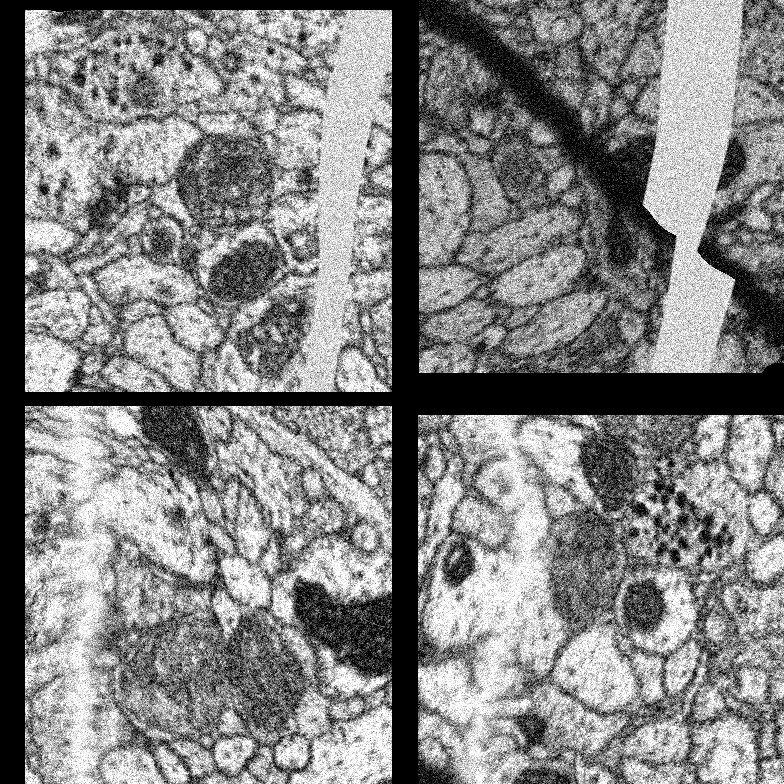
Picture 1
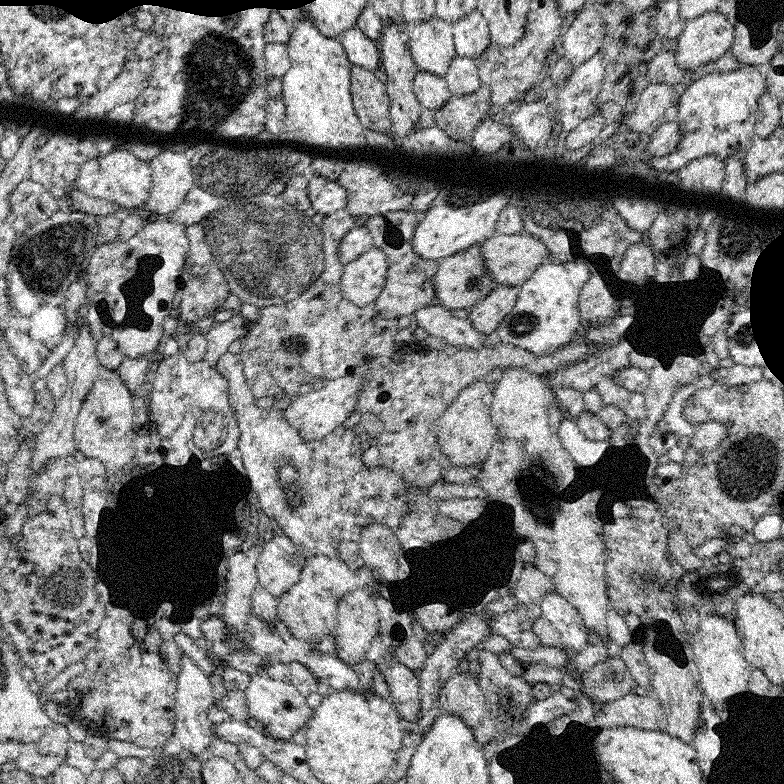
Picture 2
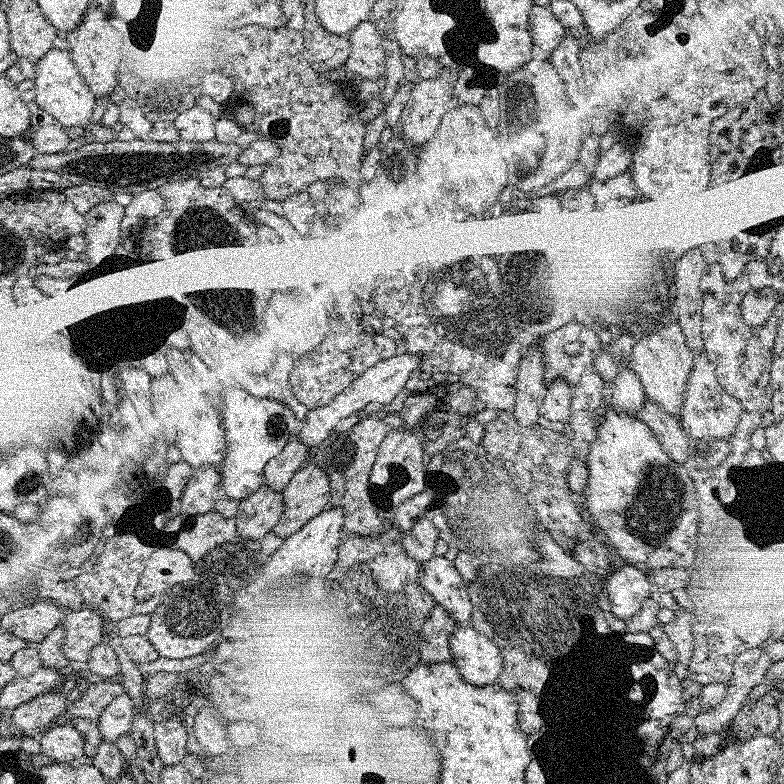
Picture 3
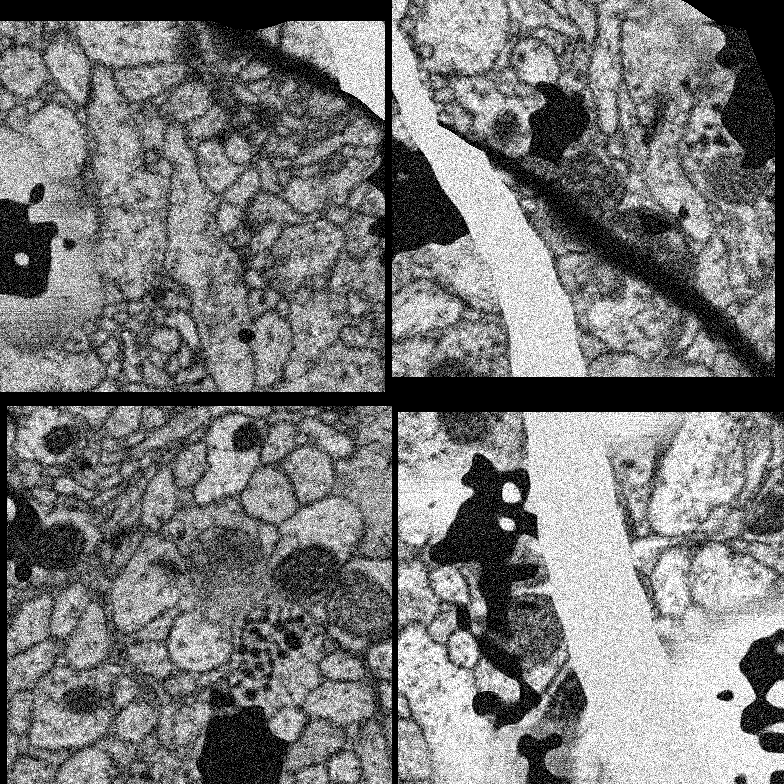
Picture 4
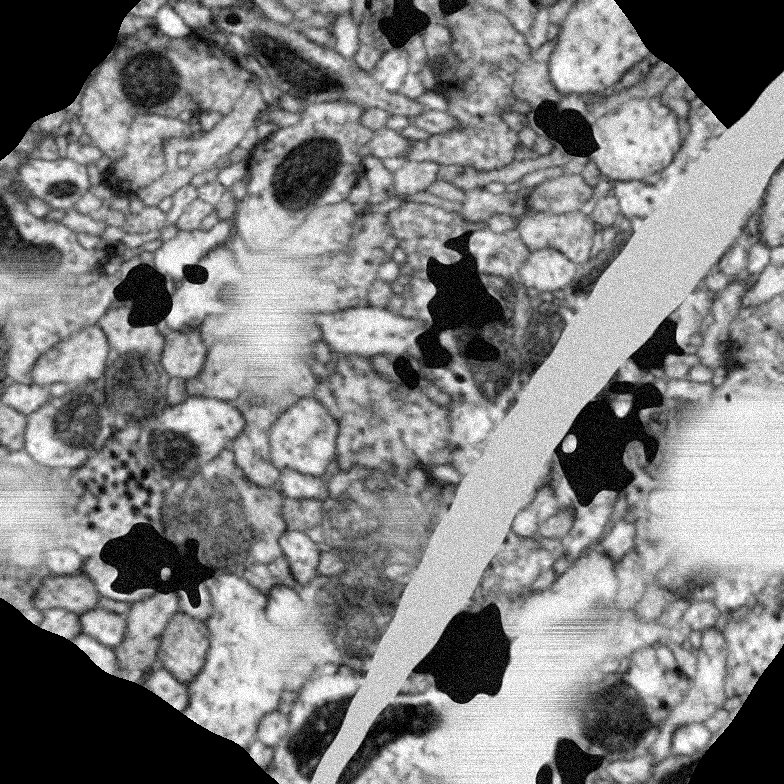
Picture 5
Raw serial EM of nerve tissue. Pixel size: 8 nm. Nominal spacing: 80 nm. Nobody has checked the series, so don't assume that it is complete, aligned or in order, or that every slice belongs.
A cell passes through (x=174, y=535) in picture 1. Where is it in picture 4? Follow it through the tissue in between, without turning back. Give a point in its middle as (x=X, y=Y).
(x=702, y=470)

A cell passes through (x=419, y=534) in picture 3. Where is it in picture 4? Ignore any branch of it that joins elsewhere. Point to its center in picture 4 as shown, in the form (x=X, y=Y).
(x=462, y=429)

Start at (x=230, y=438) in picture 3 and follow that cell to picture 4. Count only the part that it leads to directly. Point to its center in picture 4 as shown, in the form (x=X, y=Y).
(x=234, y=446)

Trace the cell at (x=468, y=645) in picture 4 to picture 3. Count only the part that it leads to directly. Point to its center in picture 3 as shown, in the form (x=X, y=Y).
(x=477, y=656)

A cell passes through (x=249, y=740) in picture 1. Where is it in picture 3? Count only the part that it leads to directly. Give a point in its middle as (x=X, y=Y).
(x=444, y=581)

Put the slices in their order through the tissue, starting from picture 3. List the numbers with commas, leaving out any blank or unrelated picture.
3, 5, 1, 2, 4

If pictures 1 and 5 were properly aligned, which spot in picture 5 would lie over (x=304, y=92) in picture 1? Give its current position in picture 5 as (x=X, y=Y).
(x=709, y=576)

